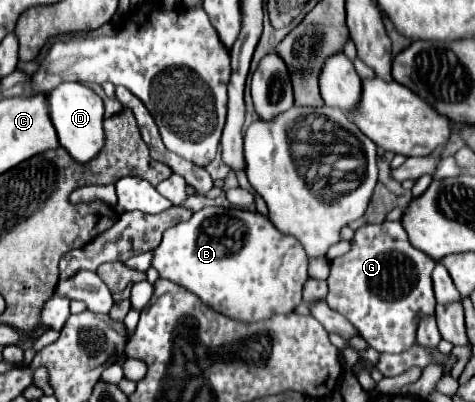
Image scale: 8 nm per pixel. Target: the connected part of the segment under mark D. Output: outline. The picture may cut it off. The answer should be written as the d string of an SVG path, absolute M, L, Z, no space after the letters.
M61 83L49 93L49 111L51 121L57 129L57 137L63 149L71 155L77 163L87 163L101 153L105 145L105 131L103 131L103 101L95 95L89 87L81 83Z

